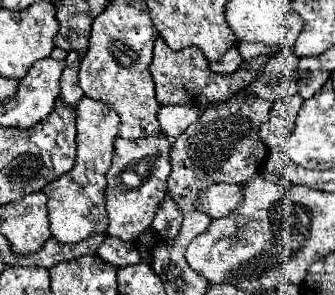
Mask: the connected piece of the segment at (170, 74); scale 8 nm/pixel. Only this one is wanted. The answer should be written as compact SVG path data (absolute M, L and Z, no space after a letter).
M160 37L156 39L150 73L156 83L156 97L162 105L184 103L192 107L202 107L210 101L222 101L222 97L230 97L230 93L234 93L234 89L238 89L238 85L246 81L246 73L242 73L242 69L238 69L230 77L216 75L208 69L208 61L206 57L202 57L200 49L188 47L184 51L172 51Z

